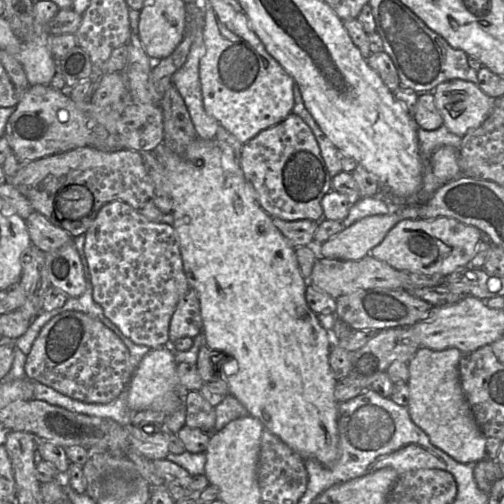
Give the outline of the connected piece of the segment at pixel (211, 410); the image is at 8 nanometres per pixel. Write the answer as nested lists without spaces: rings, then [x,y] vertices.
[[[188,391],[185,396],[185,405],[185,426],[213,434],[216,422],[215,407],[201,395],[200,391]]]

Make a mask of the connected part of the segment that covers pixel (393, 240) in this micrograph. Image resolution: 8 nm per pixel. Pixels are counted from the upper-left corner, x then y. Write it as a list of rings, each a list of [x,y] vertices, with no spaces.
[[[453,218],[406,219],[396,224],[370,255],[399,271],[447,276],[469,264],[480,234],[478,228]]]

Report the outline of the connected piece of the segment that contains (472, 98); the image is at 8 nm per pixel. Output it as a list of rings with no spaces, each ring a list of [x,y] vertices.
[[[460,79],[439,84],[432,95],[443,125],[460,138],[488,118],[495,102],[477,84]]]

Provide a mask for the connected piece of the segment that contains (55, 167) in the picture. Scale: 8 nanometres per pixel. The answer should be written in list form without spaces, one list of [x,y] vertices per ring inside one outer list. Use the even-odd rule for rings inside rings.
[[[86,146],[37,160],[21,161],[16,174],[11,178],[6,177],[6,183],[14,186],[29,201],[34,212],[42,214],[72,237],[86,233],[101,207],[116,200],[129,204],[153,222],[162,222],[164,215],[154,203],[155,186],[145,168],[142,154],[134,150],[105,152]],[[70,185],[84,185],[93,195],[93,208],[81,220],[64,219],[55,206],[56,196],[61,189]]]

